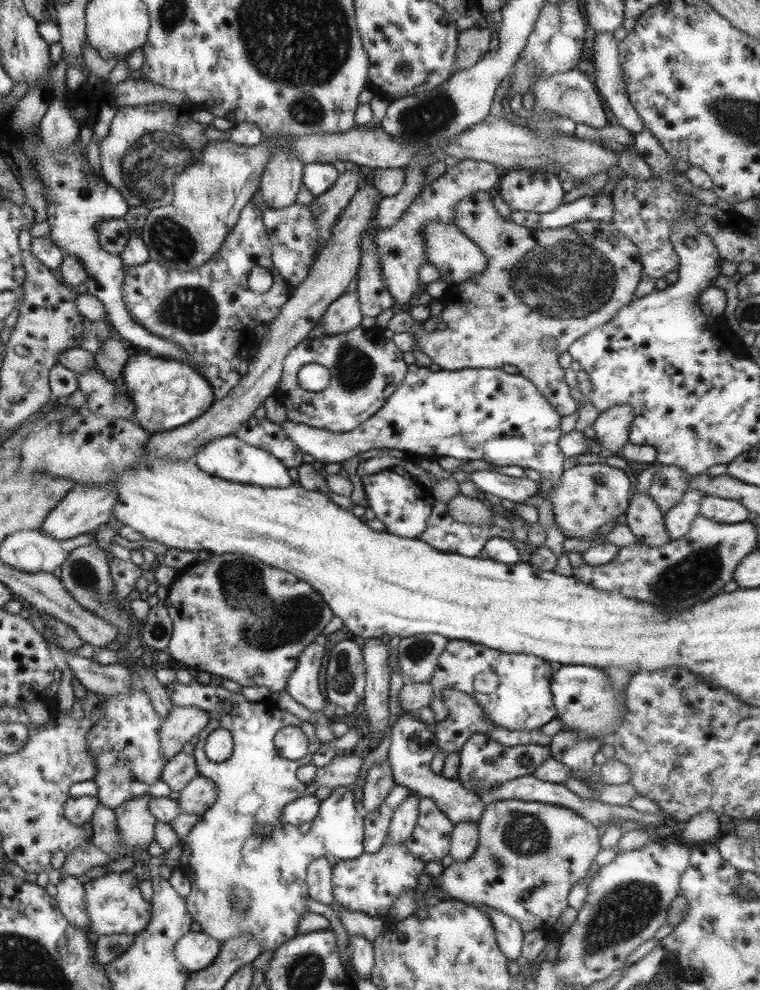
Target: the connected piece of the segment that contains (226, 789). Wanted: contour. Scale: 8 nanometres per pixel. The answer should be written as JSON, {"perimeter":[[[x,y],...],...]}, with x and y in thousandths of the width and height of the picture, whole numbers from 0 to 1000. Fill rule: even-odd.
{"perimeter":[[[255,686],[247,691],[226,688],[217,692],[220,705],[228,714],[253,713],[268,717],[276,727],[259,741],[255,752],[254,768],[257,778],[262,783],[279,788],[286,798],[286,806],[266,823],[259,825],[254,836],[237,847],[239,857],[232,877],[249,889],[250,900],[245,906],[245,918],[254,930],[262,933],[263,940],[287,952],[287,956],[303,947],[324,945],[339,952],[342,962],[359,962],[371,952],[386,947],[391,941],[393,928],[407,919],[401,912],[405,907],[405,897],[401,891],[407,872],[426,864],[436,864],[443,869],[464,869],[476,862],[478,823],[467,816],[466,803],[455,794],[438,796],[432,806],[421,810],[414,826],[404,841],[396,841],[389,834],[378,833],[368,828],[367,823],[375,812],[389,806],[399,805],[403,792],[388,786],[388,778],[399,772],[408,772],[411,764],[418,757],[420,749],[414,744],[413,729],[396,728],[379,718],[368,717],[358,708],[329,709],[313,699],[303,699],[289,692],[267,692]],[[293,707],[305,709],[301,719],[289,717],[287,711]],[[374,733],[391,733],[405,745],[405,759],[393,768],[370,766],[358,751],[362,740]],[[283,735],[295,735],[305,741],[305,762],[293,770],[275,770],[267,755],[272,742]],[[355,834],[355,841],[345,844],[342,836]]]}

